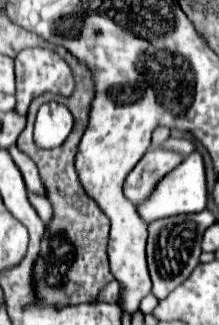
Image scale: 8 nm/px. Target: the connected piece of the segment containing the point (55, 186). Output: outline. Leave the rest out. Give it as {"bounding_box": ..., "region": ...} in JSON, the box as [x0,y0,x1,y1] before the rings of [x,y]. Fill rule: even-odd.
{"bounding_box":[16,47,114,308],"region":[[[60,47],[58,52],[63,53],[60,57],[74,68],[76,92],[70,98],[58,96],[58,94],[38,96],[30,104],[28,124],[16,142],[18,148],[36,162],[44,190],[46,190],[46,198],[52,204],[52,220],[46,224],[46,230],[44,230],[42,240],[40,240],[40,252],[38,252],[38,258],[36,258],[34,270],[32,270],[32,286],[34,286],[34,296],[36,296],[38,304],[56,306],[56,308],[82,304],[82,302],[96,302],[102,288],[114,280],[114,276],[108,270],[108,256],[106,256],[110,220],[100,210],[100,206],[96,202],[88,202],[88,196],[82,190],[80,182],[76,178],[72,178],[72,158],[74,158],[78,142],[88,126],[90,104],[92,104],[92,98],[96,94],[94,82],[92,82],[92,72],[88,66],[84,66],[84,62],[80,62],[65,48]],[[50,100],[64,104],[72,112],[74,128],[62,146],[52,148],[52,150],[42,150],[32,140],[32,128],[34,128],[38,108]]]}

